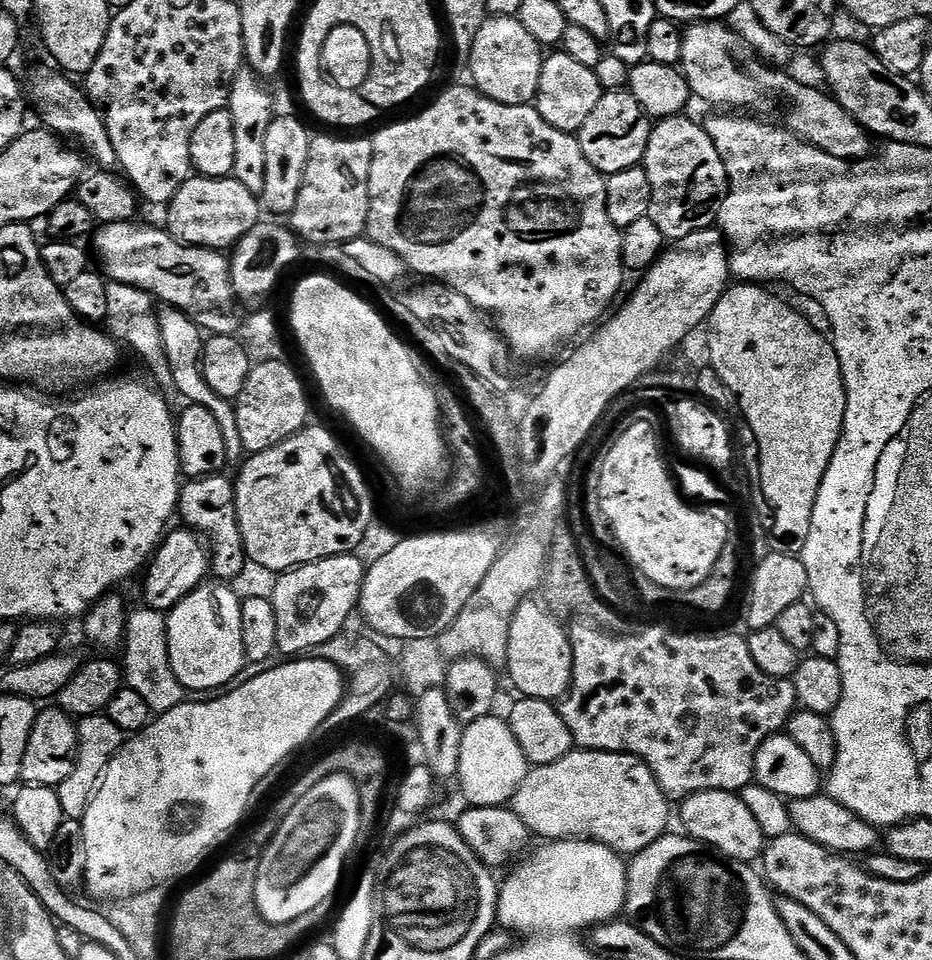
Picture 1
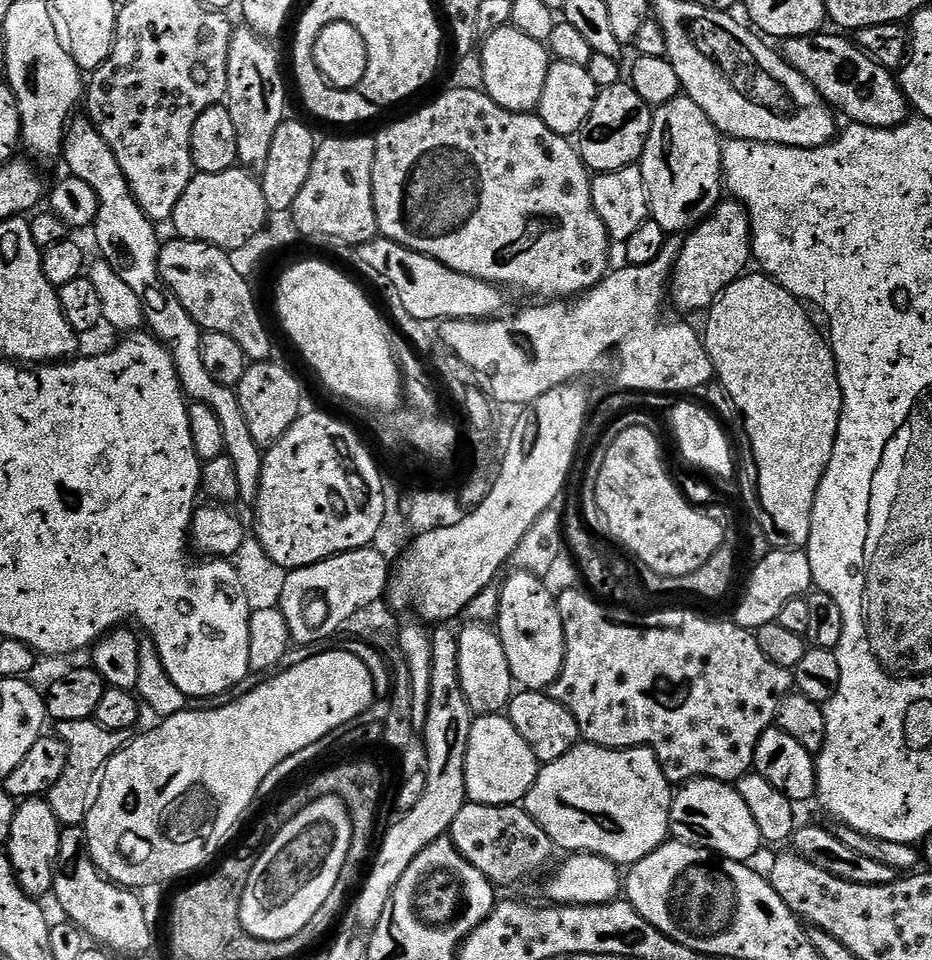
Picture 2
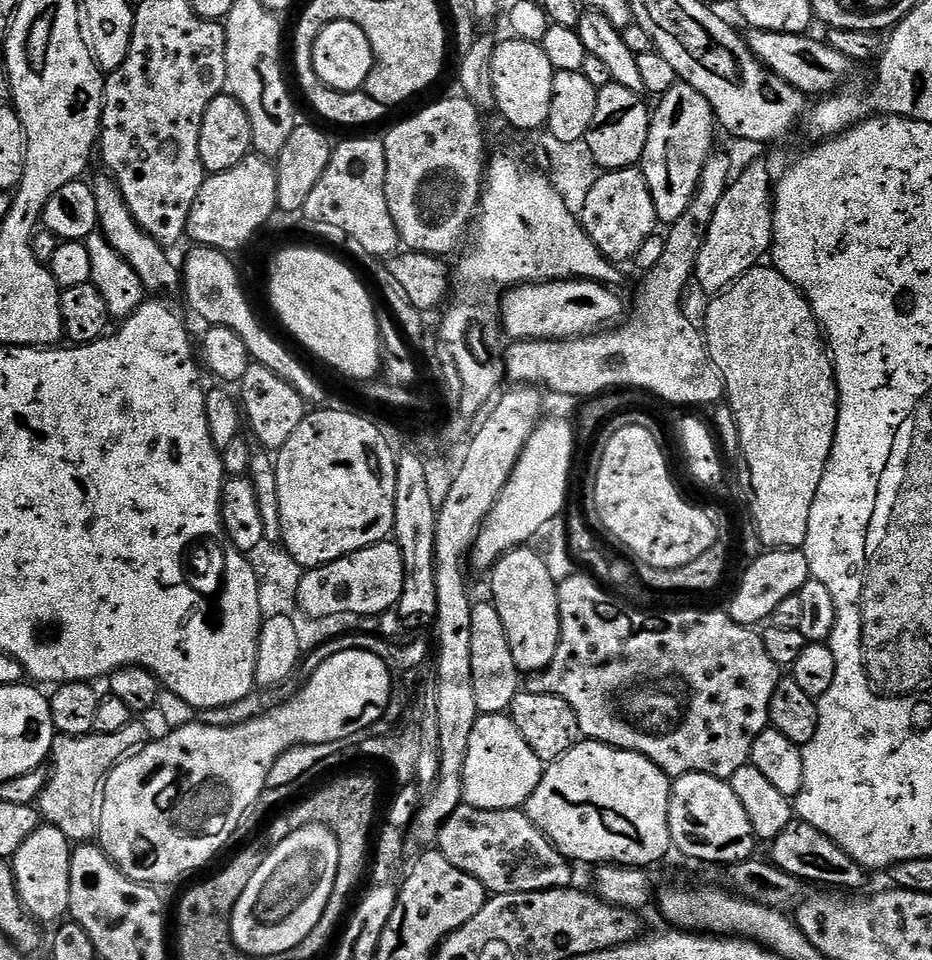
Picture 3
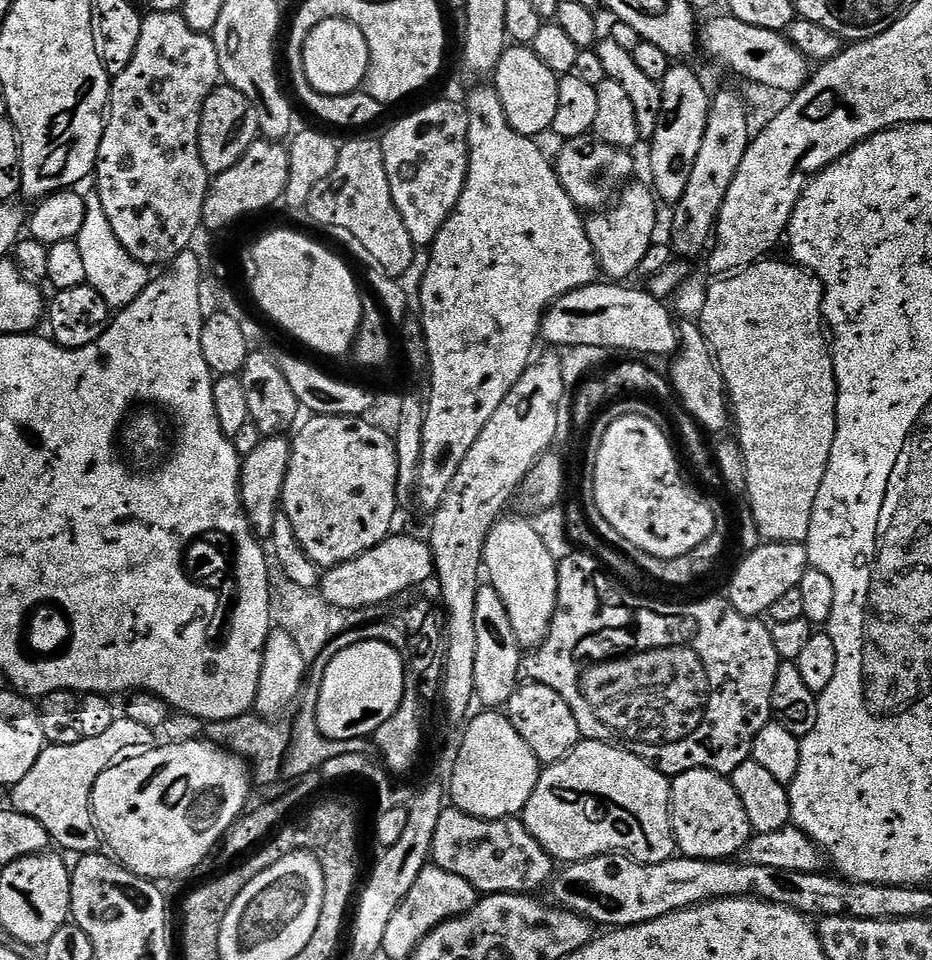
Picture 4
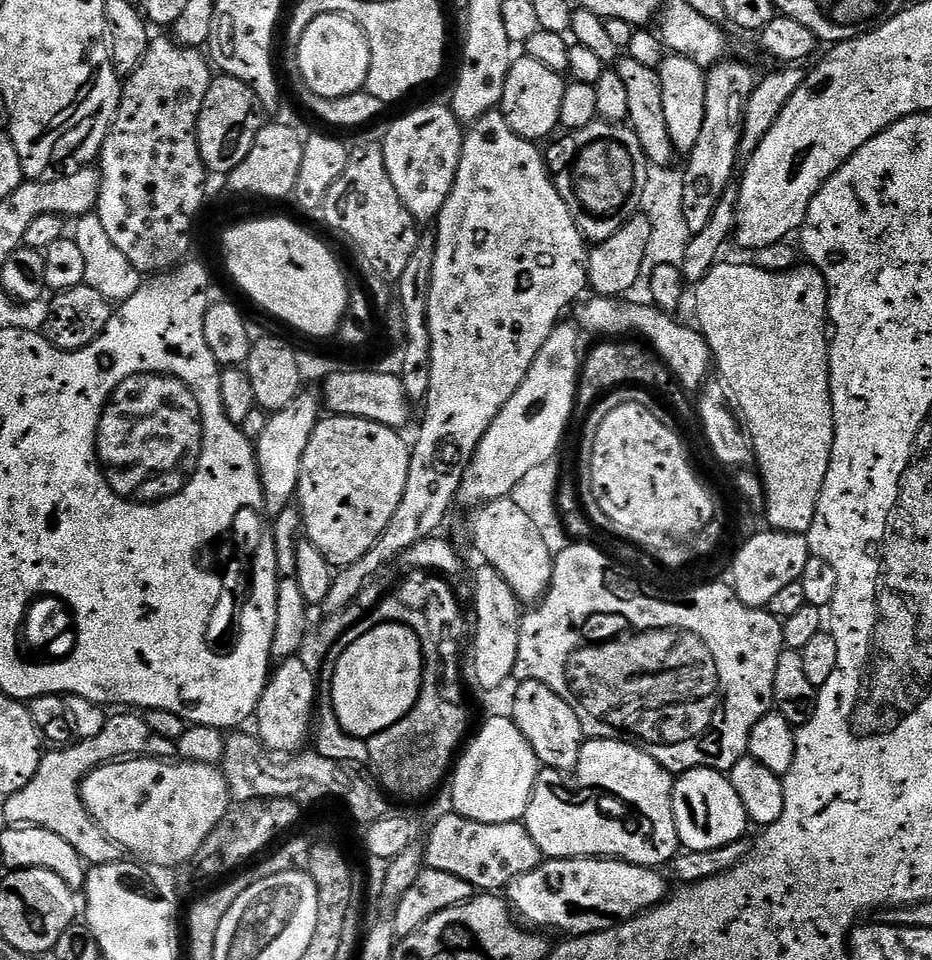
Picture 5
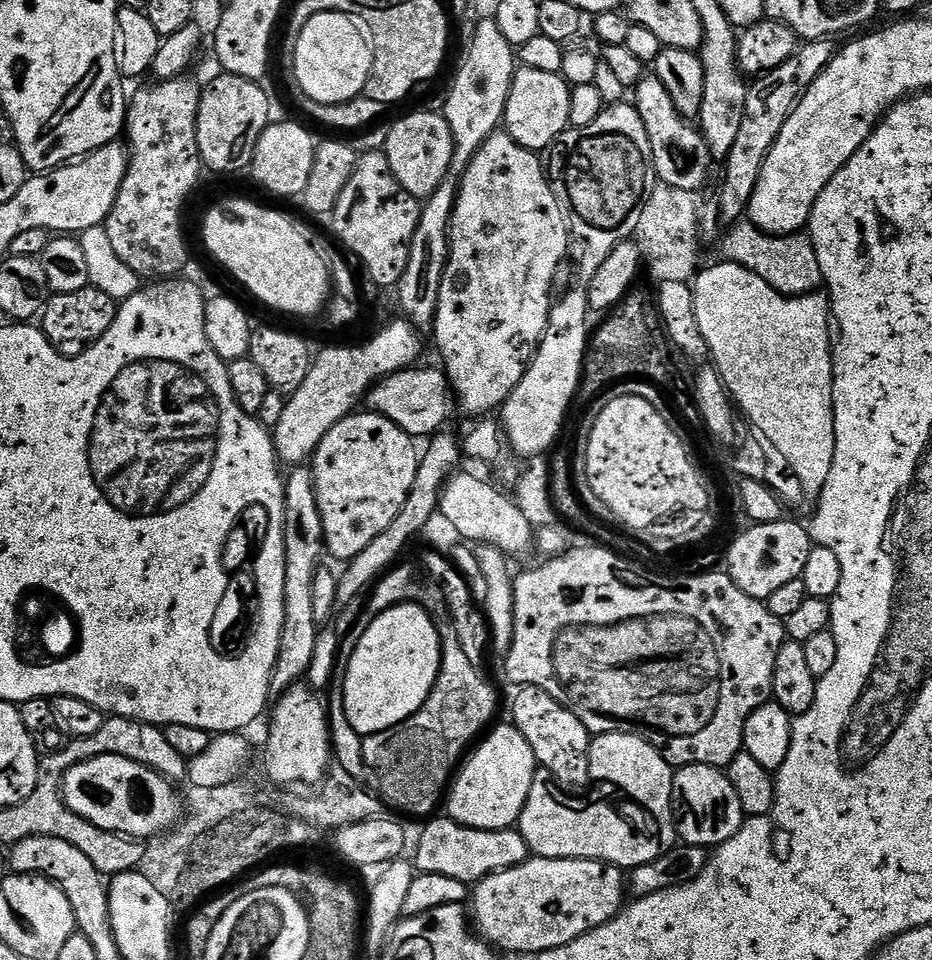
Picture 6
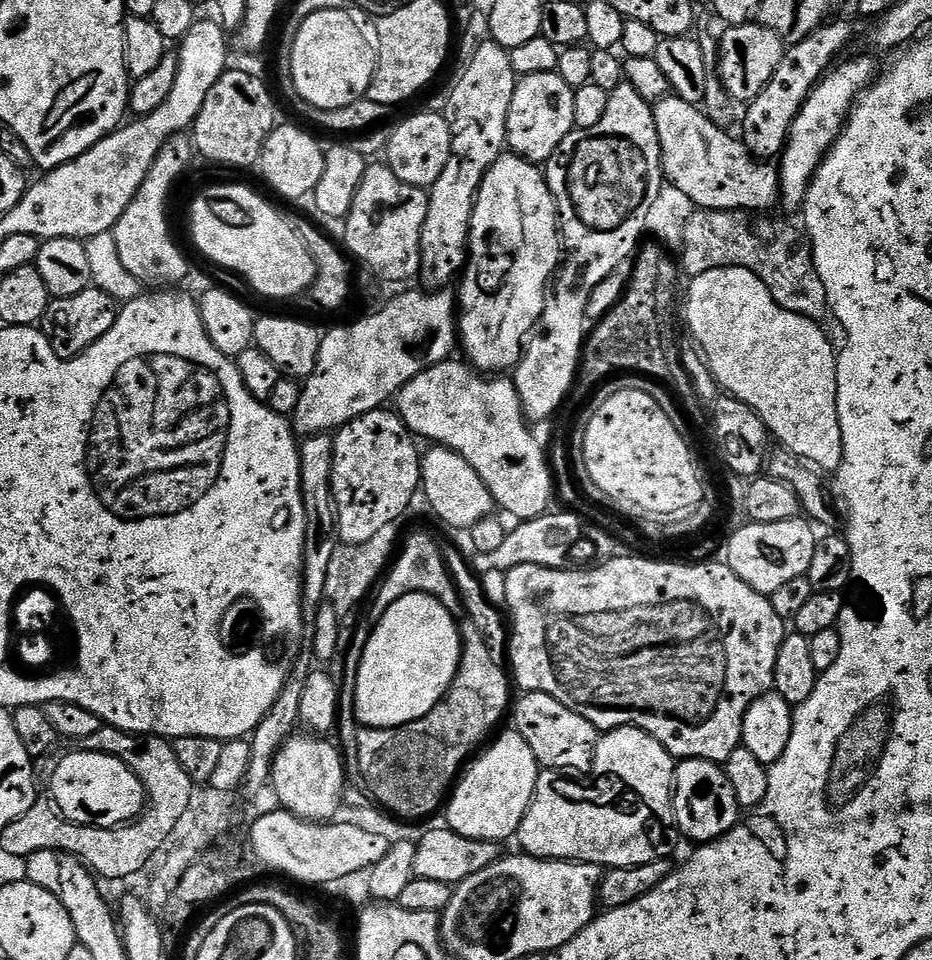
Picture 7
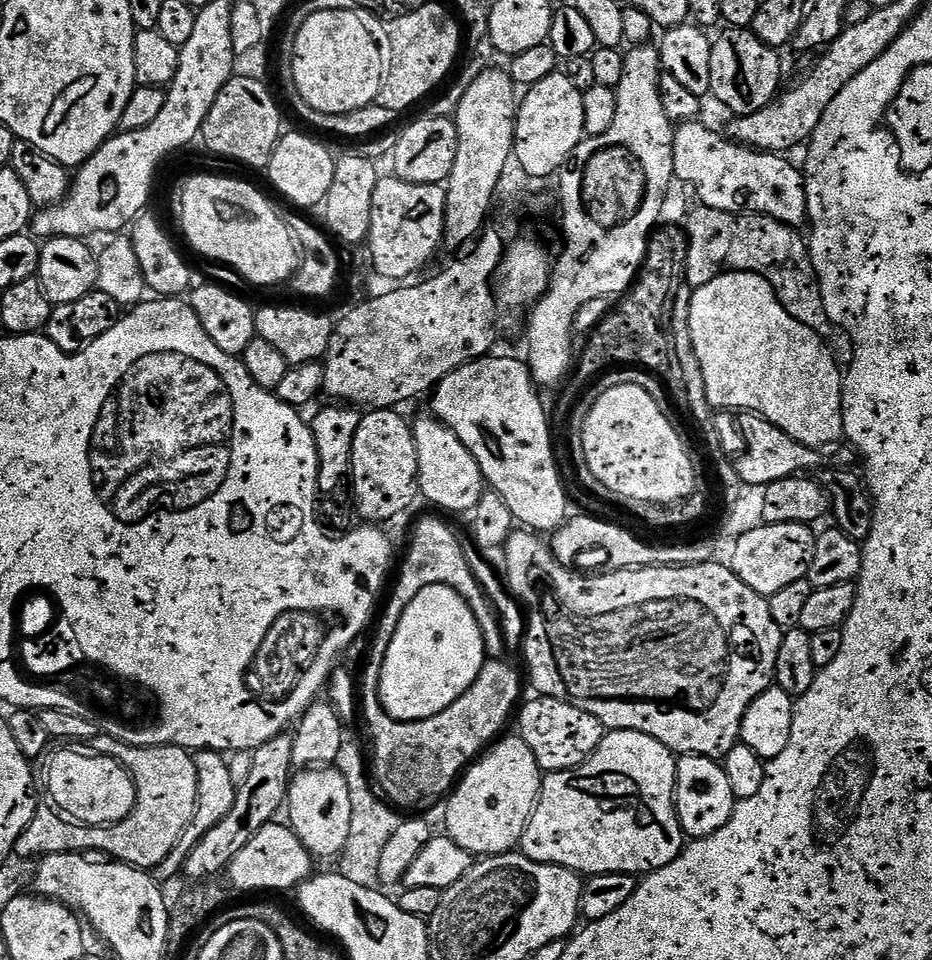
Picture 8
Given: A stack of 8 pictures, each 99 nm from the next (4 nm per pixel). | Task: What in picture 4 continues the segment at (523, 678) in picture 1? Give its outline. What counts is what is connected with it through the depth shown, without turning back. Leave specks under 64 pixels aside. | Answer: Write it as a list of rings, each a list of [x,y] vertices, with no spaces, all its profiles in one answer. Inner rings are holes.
[[[501,518],[490,530],[484,547],[483,571],[486,573],[487,583],[498,590],[498,598],[506,606],[506,614],[510,618],[510,626],[514,629],[514,638],[518,638],[521,649],[536,648],[546,638],[550,622],[556,613],[558,602],[558,560],[546,548],[546,542],[538,536],[531,519],[508,520]]]

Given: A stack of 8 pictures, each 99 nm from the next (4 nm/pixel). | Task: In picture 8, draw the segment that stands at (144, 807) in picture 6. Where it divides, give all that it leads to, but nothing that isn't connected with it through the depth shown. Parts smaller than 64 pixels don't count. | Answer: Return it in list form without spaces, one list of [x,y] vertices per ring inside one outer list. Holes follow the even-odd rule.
[[[87,751],[54,752],[51,753],[52,761],[48,764],[48,796],[65,817],[77,824],[107,826],[117,824],[132,813],[136,787],[132,775],[119,762]]]

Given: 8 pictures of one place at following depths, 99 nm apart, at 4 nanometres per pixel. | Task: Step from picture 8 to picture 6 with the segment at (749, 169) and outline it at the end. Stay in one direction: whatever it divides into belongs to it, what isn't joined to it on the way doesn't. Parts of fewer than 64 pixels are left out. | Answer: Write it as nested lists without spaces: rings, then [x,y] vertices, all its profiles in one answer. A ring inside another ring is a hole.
[[[654,74],[645,75],[634,89],[634,103],[642,118],[642,126],[646,126],[646,134],[650,138],[652,165],[656,168],[656,179],[661,184],[678,186],[678,190],[699,193],[700,187],[708,180],[712,172],[713,157],[704,141],[704,133],[689,117],[684,116],[674,106],[674,98],[670,98],[670,90],[662,86],[662,82]]]

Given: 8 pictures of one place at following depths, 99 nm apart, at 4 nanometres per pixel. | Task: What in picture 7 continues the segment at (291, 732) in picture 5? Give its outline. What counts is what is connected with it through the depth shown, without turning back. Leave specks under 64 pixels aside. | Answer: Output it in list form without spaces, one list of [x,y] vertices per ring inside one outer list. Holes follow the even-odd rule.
[[[293,734],[292,737],[285,742],[280,748],[279,754],[276,756],[276,761],[274,762],[274,766],[272,767],[272,778],[270,784],[274,788],[274,790],[278,790],[278,796],[281,798],[281,809],[285,812],[293,812],[295,816],[300,820],[310,820],[313,822],[332,822],[337,819],[336,811],[340,808],[340,799],[344,796],[344,790],[346,791],[346,773],[345,773],[345,757],[342,755],[341,749],[337,747],[335,743],[331,744],[331,739],[321,738],[316,734],[303,734],[304,736],[300,736],[301,734]]]

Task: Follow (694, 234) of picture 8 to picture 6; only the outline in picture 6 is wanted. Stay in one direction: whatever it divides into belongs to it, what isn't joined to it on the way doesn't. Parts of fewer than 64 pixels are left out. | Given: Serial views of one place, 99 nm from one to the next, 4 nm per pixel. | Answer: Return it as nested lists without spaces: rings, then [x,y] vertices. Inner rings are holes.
[[[741,220],[730,226],[724,233],[720,252],[725,261],[738,264],[758,274],[772,289],[783,296],[803,296],[817,291],[823,285],[821,264],[811,239],[801,233],[786,236],[772,236],[752,225],[751,221]]]

